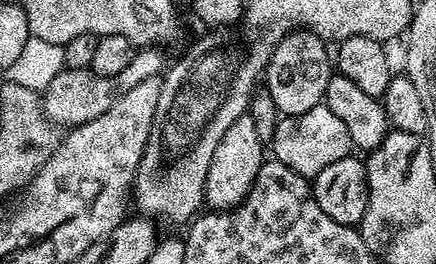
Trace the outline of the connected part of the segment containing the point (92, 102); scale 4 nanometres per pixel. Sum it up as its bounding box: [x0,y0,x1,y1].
[43,49,167,129]

